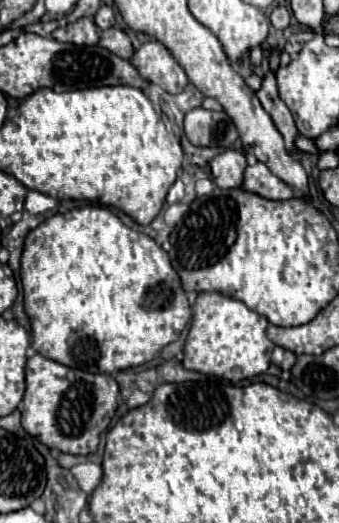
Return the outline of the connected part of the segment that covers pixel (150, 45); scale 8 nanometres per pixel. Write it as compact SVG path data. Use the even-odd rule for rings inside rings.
M160 41L144 43L132 55L132 65L144 81L160 85L166 93L180 93L188 85L186 71Z

